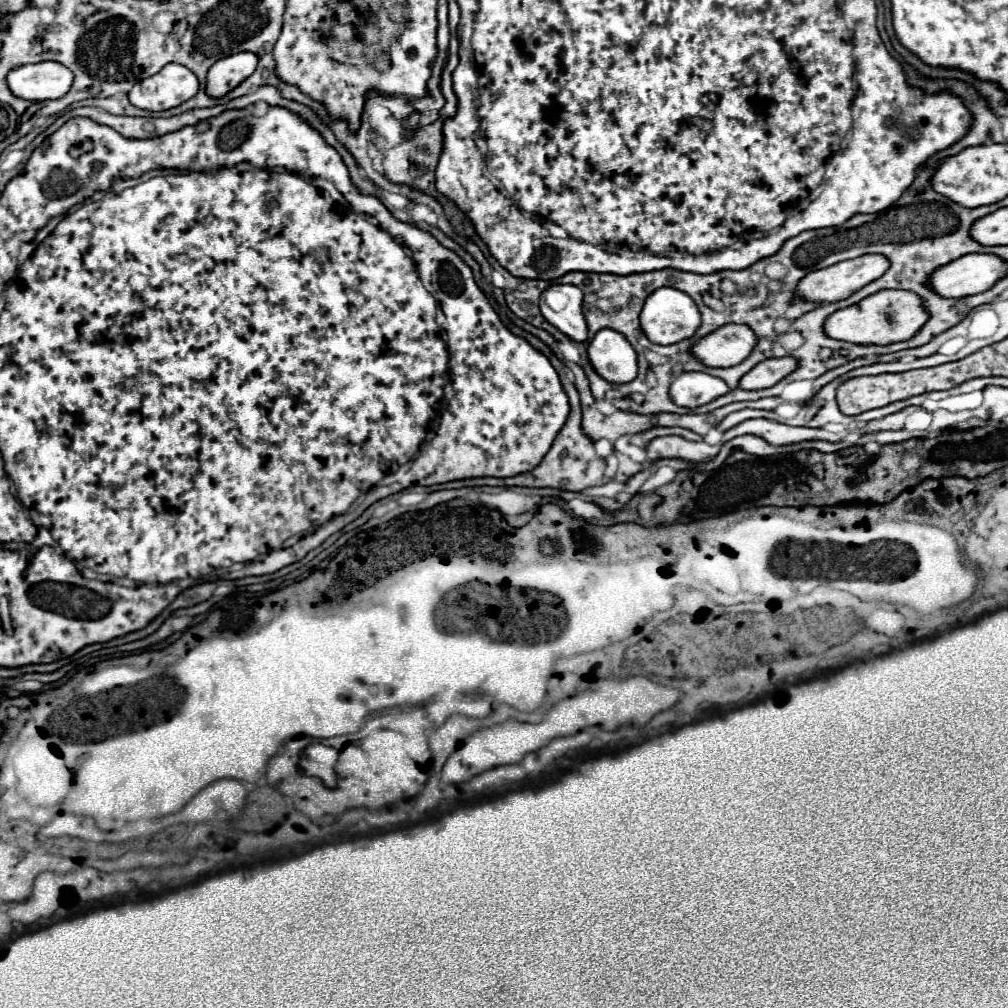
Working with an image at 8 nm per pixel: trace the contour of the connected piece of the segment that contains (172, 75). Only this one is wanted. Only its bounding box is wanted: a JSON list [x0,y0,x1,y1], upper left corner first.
[129,63,199,111]

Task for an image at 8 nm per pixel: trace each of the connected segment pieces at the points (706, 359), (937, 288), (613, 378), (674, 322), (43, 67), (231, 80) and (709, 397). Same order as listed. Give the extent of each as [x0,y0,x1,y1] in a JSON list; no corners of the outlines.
[[691,325,755,367],[927,253,1007,299],[587,329,637,383],[641,287,701,345],[7,61,73,101],[205,53,257,97],[669,373,729,409]]

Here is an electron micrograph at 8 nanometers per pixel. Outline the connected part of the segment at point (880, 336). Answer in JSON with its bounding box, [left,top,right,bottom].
[823,289,927,345]

